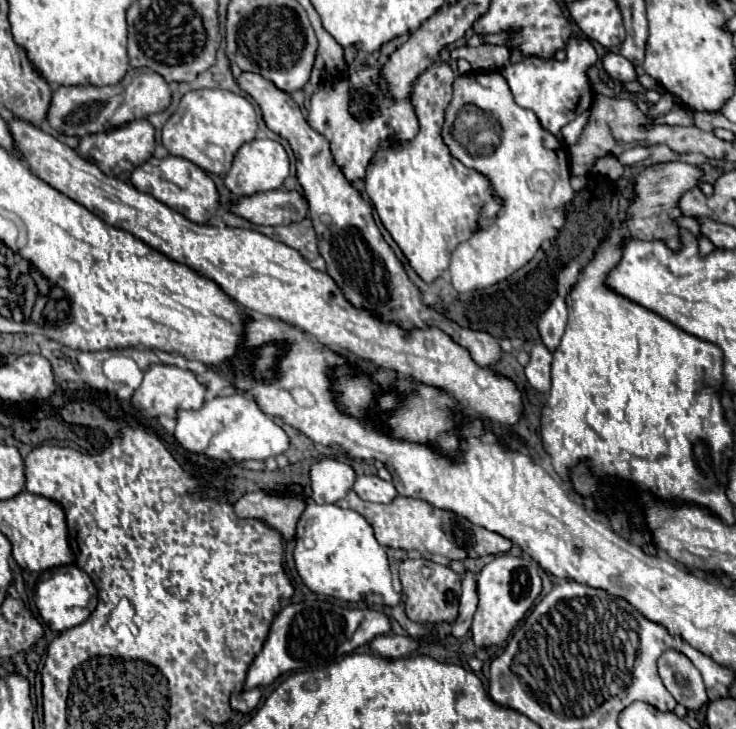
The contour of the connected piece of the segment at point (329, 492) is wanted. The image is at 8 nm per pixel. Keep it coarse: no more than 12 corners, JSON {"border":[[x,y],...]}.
{"border":[[336,459],[310,467],[312,499],[336,503],[352,489],[356,473]]}

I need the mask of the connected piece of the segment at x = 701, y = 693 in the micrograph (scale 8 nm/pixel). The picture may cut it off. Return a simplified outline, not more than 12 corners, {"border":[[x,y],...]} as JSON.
{"border":[[674,649],[658,659],[658,673],[686,709],[708,701],[702,675]]}

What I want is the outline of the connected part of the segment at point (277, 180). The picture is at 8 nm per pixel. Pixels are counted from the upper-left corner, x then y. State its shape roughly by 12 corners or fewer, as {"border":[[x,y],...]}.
{"border":[[278,141],[244,143],[226,173],[234,195],[280,189],[288,155]]}

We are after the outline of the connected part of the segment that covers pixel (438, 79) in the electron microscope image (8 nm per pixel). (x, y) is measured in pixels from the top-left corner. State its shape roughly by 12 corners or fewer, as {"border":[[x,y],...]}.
{"border":[[452,67],[410,91],[420,131],[382,141],[366,193],[426,283],[476,231],[490,183],[440,137]]}

